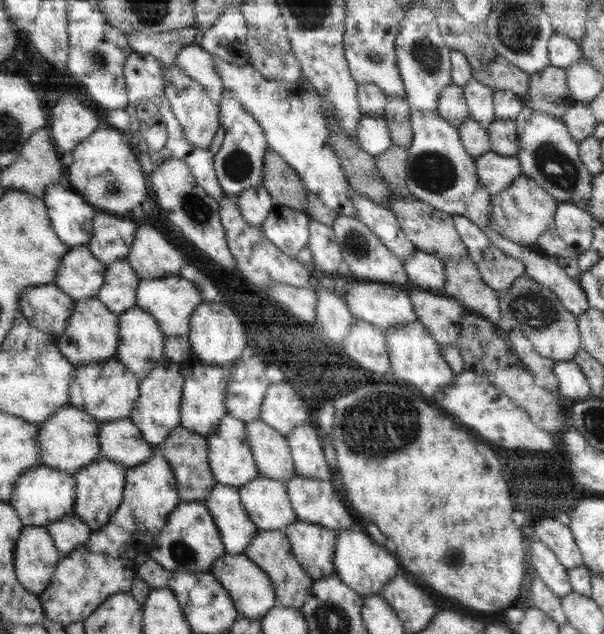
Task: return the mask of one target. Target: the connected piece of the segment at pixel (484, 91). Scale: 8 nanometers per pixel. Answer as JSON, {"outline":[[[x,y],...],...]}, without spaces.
{"outline":[[[472,78],[462,89],[471,118],[477,121],[483,129],[489,129],[489,125],[495,120],[494,90],[475,78]]]}

